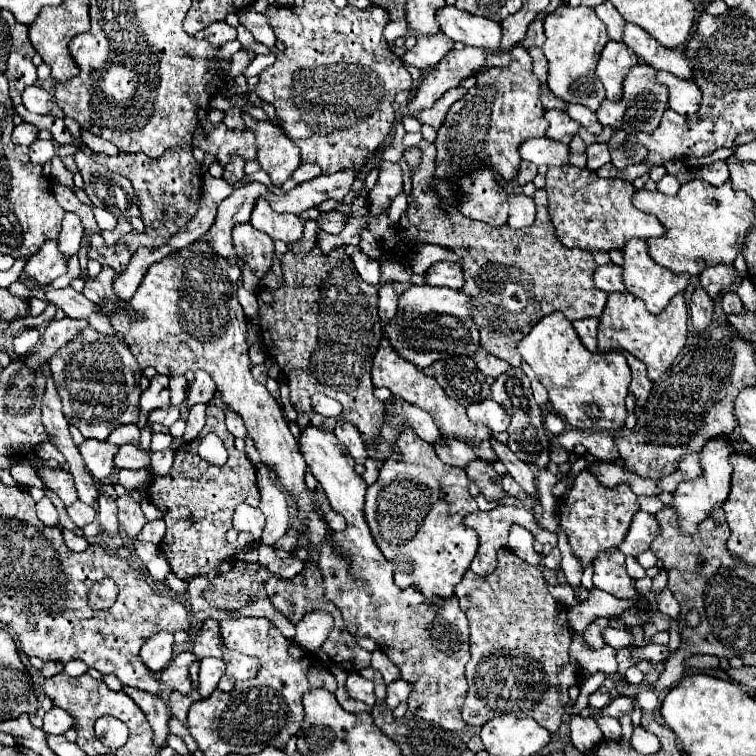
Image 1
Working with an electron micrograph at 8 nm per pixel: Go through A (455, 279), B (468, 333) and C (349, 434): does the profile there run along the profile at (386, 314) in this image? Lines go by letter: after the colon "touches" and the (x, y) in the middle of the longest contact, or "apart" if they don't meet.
A: apart
B: touches (395, 315)
C: apart

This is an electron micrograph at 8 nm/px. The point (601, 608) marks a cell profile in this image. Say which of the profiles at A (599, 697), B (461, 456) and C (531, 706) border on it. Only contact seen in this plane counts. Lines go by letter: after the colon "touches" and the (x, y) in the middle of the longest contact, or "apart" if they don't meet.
A: apart
B: apart
C: touches (569, 621)

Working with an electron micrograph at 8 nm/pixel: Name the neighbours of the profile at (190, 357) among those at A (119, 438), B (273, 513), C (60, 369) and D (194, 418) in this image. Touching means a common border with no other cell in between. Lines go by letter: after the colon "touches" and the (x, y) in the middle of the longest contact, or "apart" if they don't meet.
A: apart
B: touches (281, 489)
C: touches (138, 364)
D: apart

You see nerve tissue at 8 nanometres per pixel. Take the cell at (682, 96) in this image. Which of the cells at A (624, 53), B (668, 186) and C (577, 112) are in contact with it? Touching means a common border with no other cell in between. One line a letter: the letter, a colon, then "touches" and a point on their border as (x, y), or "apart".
A: apart
B: apart
C: apart

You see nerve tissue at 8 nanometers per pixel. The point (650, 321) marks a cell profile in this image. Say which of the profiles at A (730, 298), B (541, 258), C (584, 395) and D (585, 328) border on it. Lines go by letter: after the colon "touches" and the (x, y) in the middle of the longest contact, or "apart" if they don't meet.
A: apart
B: touches (604, 306)
C: touches (612, 350)
D: touches (596, 336)

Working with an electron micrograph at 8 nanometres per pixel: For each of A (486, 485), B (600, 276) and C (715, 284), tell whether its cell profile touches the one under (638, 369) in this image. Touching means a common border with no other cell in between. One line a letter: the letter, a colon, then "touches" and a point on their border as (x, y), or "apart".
A: apart
B: apart
C: apart

